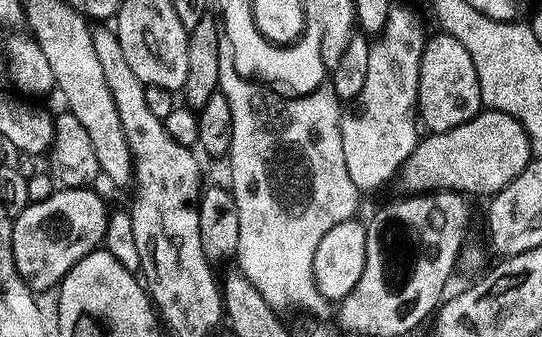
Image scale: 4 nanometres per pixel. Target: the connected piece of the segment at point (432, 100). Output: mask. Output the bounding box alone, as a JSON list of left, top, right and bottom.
[418,32,484,134]

